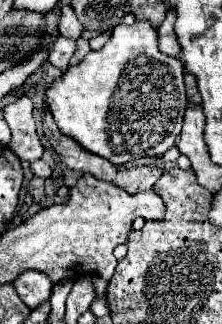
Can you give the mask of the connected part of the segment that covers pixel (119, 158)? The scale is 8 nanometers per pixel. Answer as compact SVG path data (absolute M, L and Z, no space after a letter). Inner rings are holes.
M136 20L132 26L118 24L102 50L88 52L78 66L66 70L50 84L46 90L46 104L54 116L54 122L66 136L116 166L146 156L156 158L170 150L180 134L182 116L188 104L184 66L178 58L166 56L158 50L158 32L150 22Z

